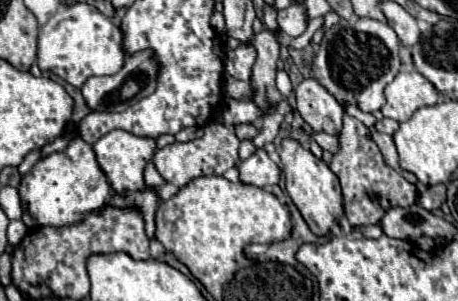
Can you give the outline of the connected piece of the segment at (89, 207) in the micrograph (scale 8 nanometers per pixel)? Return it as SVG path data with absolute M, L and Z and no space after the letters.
M74 137L64 151L38 159L20 181L20 201L26 205L24 211L36 221L38 227L64 227L80 223L86 215L104 207L108 197L110 183L98 167L92 147L80 137Z

